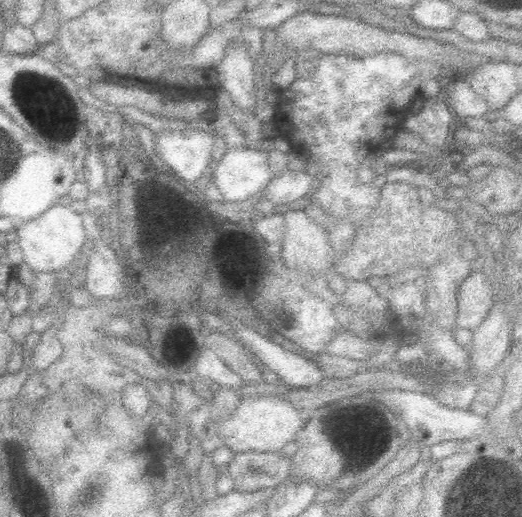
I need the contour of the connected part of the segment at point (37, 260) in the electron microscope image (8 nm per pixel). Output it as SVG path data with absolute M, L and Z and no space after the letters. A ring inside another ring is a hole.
M53 206L49 208L49 212L37 220L31 220L27 226L23 226L17 232L17 242L23 250L25 262L35 270L35 272L53 272L53 270L61 270L65 266L71 264L71 260L75 258L75 254L81 250L83 242L85 242L85 234L83 234L83 220L79 214L75 214L69 206ZM45 224L45 226L41 226ZM33 242L43 242L43 244L33 244Z

